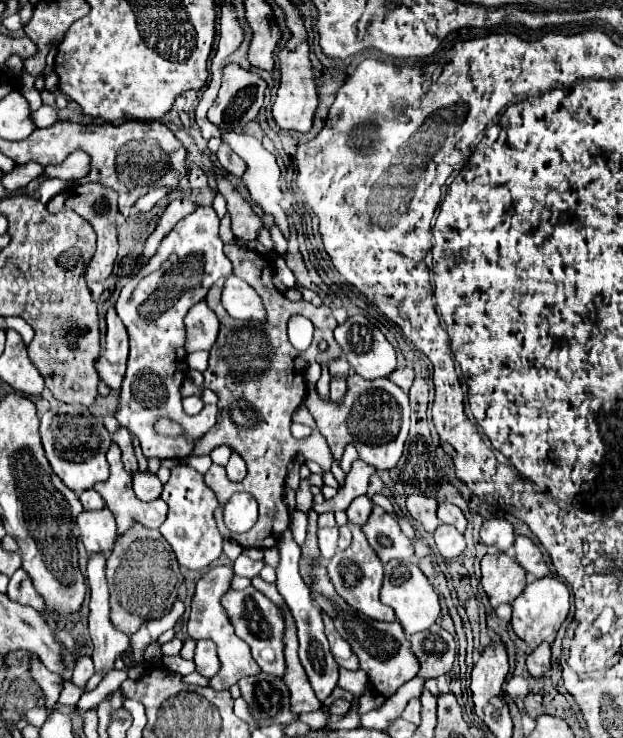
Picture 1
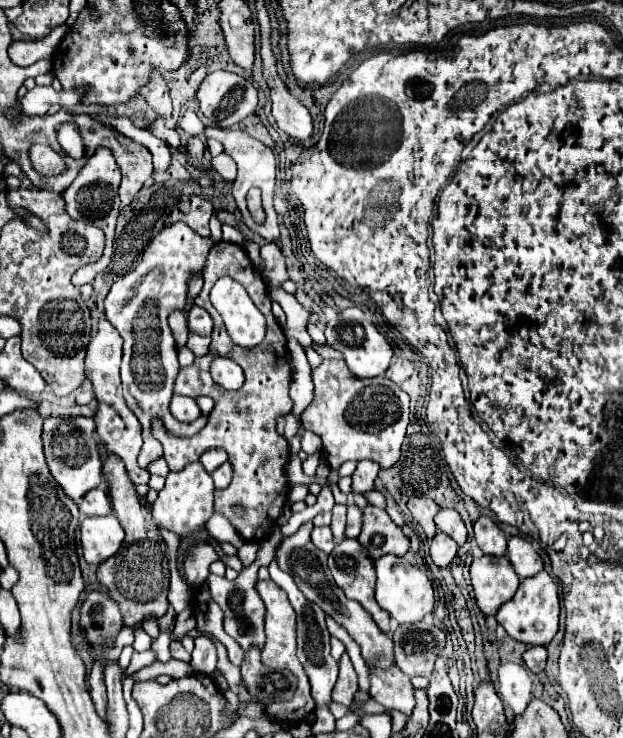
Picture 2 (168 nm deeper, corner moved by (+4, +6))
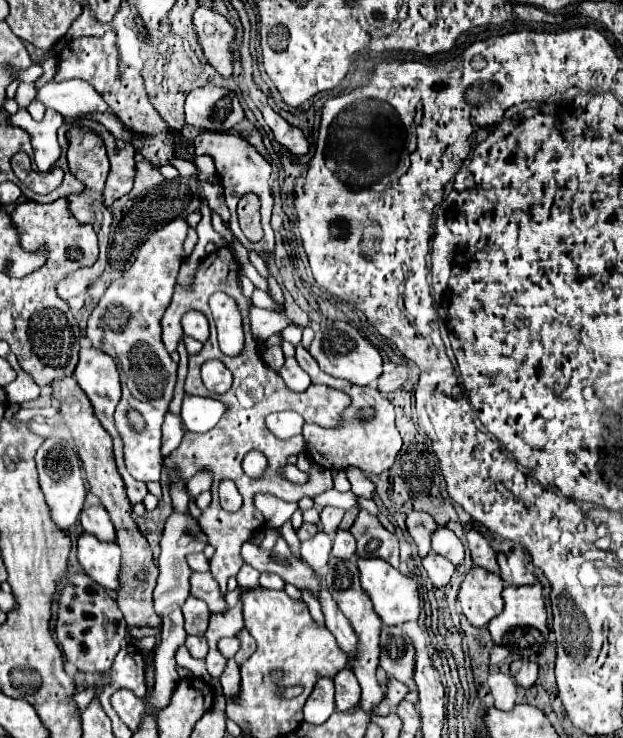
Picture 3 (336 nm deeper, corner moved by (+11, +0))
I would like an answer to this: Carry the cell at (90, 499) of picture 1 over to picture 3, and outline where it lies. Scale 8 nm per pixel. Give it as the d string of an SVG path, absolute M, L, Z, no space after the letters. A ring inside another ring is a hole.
M90 505L80 513L80 523L86 533L92 533L100 541L116 541L114 525L108 517L108 511L102 505Z

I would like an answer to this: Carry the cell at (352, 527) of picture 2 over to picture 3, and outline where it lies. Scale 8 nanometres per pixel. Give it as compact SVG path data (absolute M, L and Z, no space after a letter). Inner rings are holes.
M338 529L334 533L334 543L332 543L332 555L338 559L352 559L356 553L356 539L352 537L350 531Z

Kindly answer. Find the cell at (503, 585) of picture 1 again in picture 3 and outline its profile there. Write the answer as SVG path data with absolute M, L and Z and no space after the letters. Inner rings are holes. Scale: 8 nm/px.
M472 567L466 575L464 583L458 591L458 601L462 613L474 627L484 627L492 617L496 617L502 609L502 589L504 583L496 573L488 573L486 569Z

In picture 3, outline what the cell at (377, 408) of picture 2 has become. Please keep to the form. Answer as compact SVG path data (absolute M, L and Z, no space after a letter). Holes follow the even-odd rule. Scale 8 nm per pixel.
M302 345L296 347L296 361L310 375L312 383L322 383L322 385L330 385L330 387L342 389L346 393L352 393L352 401L354 401L352 415L346 415L344 425L338 429L304 425L306 451L310 455L310 459L314 459L314 463L318 463L320 467L326 467L326 469L358 467L366 475L380 475L380 473L388 471L402 447L402 437L394 423L394 405L390 401L386 401L378 393L376 387L358 387L358 385L352 385L348 381L342 381L342 379L336 379L336 377L324 373L316 365L314 357ZM356 409L358 409L358 415L356 415Z

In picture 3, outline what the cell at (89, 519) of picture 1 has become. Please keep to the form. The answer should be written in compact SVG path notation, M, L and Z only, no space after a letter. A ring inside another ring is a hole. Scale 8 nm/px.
M90 533L78 537L78 561L82 569L104 589L120 591L120 547L118 543L96 541Z

